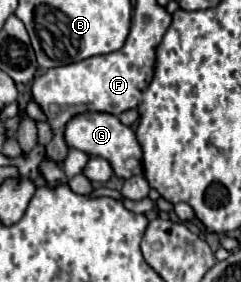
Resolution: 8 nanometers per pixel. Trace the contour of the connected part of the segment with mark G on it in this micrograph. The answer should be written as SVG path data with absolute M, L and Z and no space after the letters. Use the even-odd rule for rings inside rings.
M83 112L83 114L77 114L73 116L67 124L65 124L65 142L67 146L71 148L77 148L89 156L101 156L105 160L111 162L113 166L113 172L119 176L119 178L131 178L131 176L137 176L137 174L143 174L143 154L141 154L141 146L135 138L135 132L121 124L121 120L113 114L105 114L105 112ZM129 160L135 160L131 166L127 164Z

